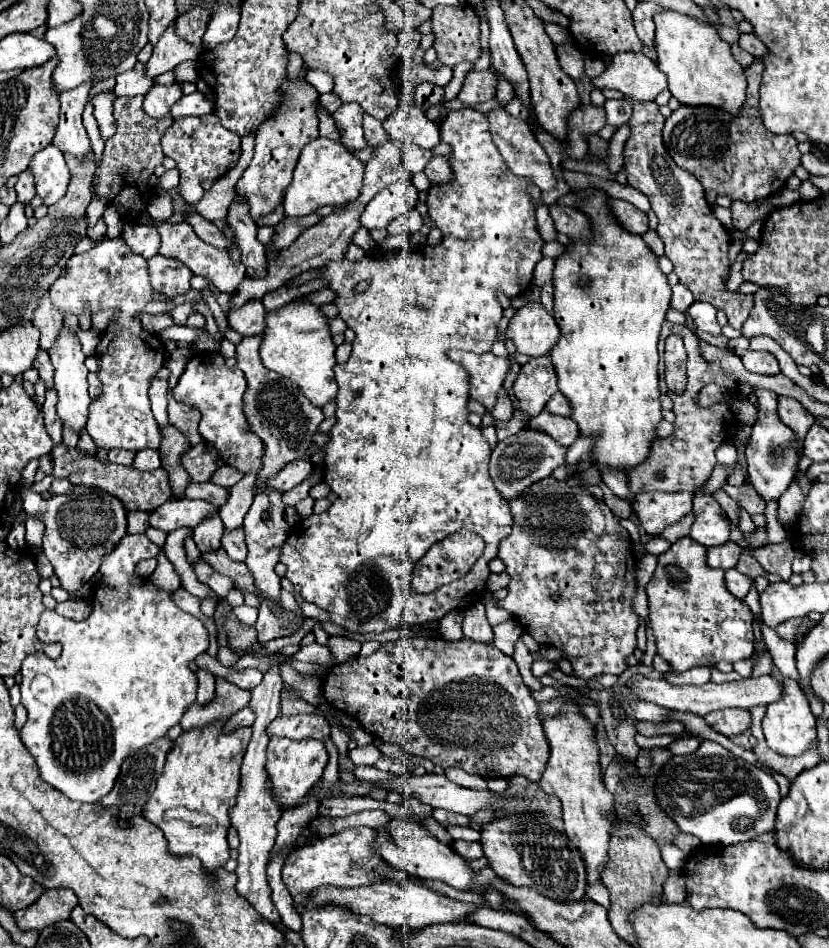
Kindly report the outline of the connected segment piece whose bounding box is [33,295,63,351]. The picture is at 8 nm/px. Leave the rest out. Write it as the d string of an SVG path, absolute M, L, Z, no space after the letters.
M47 295L43 297L43 303L39 303L39 307L35 309L33 325L41 331L39 347L49 351L49 347L53 345L57 333L63 327L63 313L59 311L59 307L51 307L51 299L47 299Z

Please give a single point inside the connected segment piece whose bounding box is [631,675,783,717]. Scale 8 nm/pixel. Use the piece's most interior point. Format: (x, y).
(746, 693)

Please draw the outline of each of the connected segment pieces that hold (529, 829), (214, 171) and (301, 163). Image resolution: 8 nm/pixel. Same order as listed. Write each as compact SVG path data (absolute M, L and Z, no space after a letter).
M511 813L505 817L493 819L489 823L483 823L479 843L485 851L485 857L491 869L497 873L497 877L507 879L511 885L535 889L553 901L577 901L585 897L587 869L583 867L583 857L579 855L579 851L575 851L575 845L571 843L571 839L567 839L561 817L553 817L545 813Z
M201 115L201 117L183 117L175 119L175 123L167 129L163 135L163 153L165 157L171 157L177 161L177 169L181 175L181 181L177 185L179 195L187 203L197 203L203 197L203 179L219 179L223 177L239 159L241 155L241 139L239 135L227 131L221 123L219 117L211 115Z
M317 137L307 143L299 155L293 179L283 193L285 217L303 217L315 213L325 205L343 205L359 197L363 181L363 163L355 159L341 143L335 143L325 137Z

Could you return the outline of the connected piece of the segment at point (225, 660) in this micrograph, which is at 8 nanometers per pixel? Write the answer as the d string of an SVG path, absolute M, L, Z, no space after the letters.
M228 647L219 648L217 658L225 667L231 667L239 660L239 656Z

